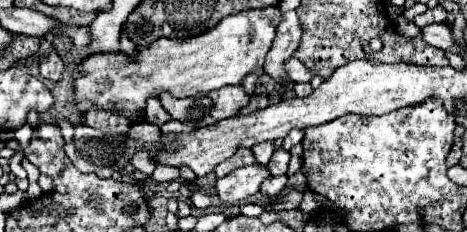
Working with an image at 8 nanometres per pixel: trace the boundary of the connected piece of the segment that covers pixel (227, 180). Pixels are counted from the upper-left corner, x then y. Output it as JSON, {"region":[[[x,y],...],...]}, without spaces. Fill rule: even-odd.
{"region":[[[242,166],[216,180],[216,194],[226,204],[238,204],[258,192],[260,184],[270,176],[264,166]]]}

